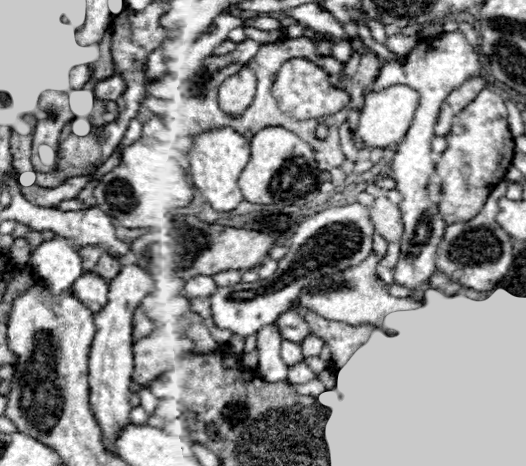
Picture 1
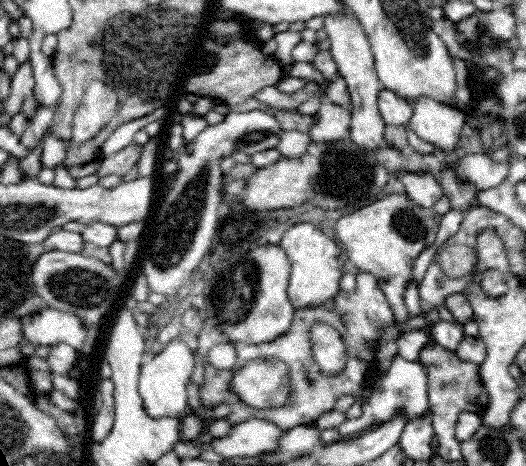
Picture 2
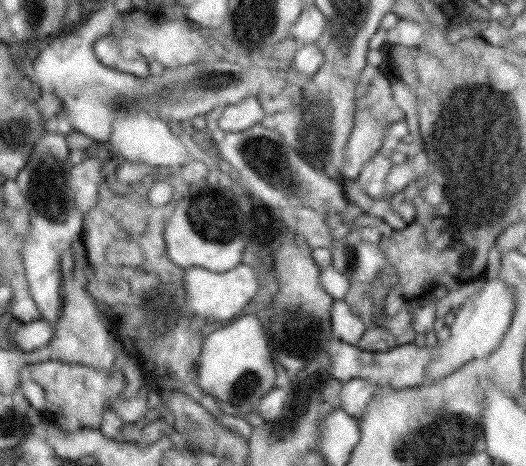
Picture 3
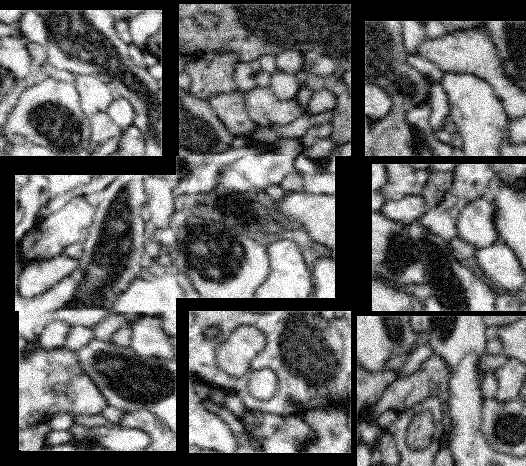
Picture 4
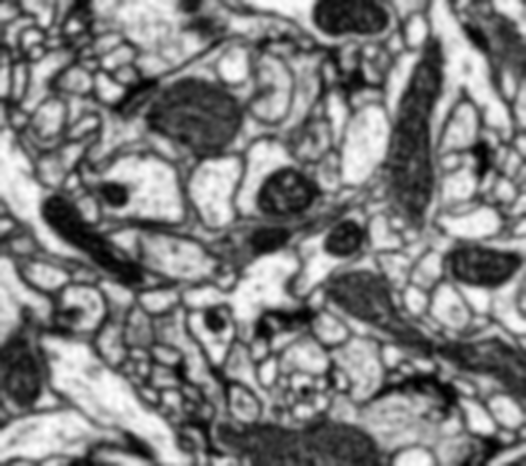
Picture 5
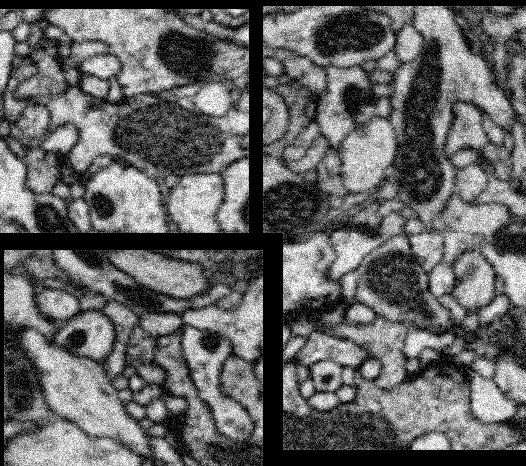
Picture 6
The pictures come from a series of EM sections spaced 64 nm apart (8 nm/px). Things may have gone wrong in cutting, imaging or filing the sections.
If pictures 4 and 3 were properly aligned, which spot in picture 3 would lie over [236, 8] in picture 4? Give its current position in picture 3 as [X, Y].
[454, 90]

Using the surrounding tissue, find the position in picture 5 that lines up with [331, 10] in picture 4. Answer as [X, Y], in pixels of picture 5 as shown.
[289, 462]

